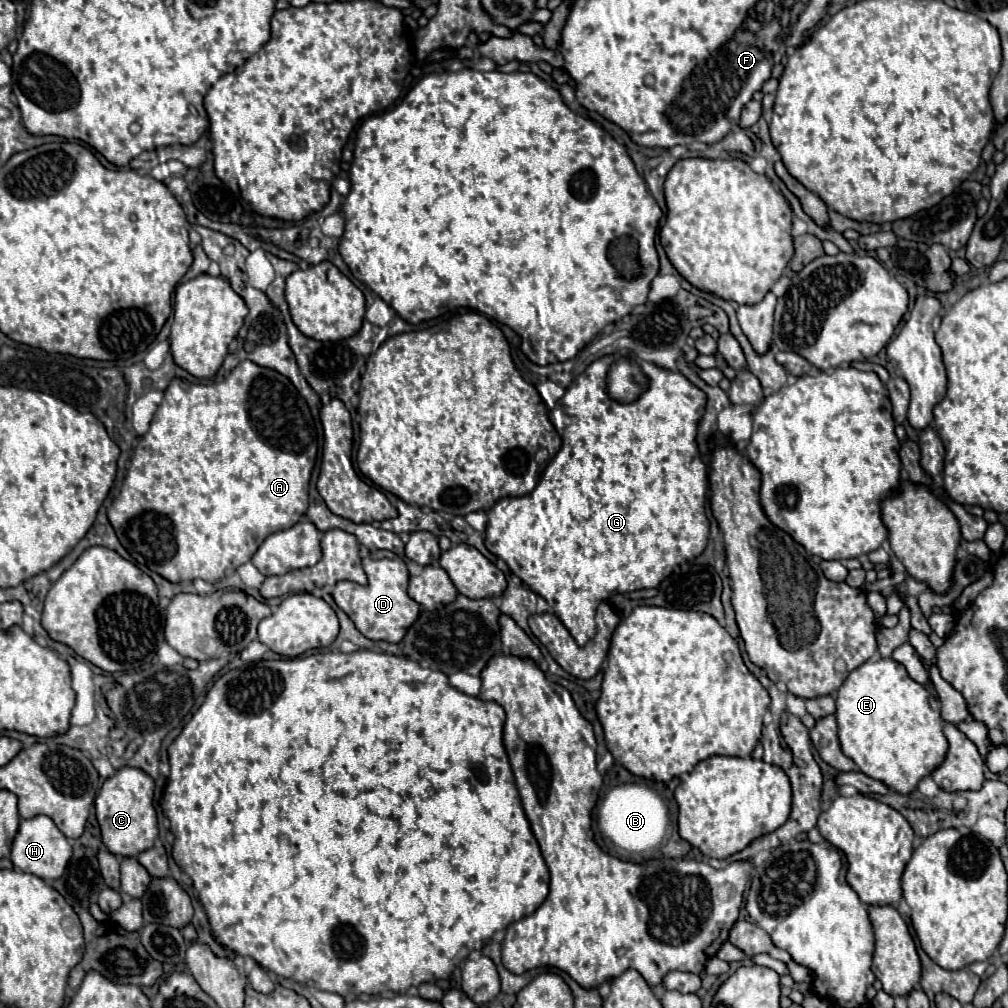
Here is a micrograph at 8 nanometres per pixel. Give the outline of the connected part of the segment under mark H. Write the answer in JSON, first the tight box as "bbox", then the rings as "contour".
{"bbox":[11,816,71,880],"contour":[[[33,816],[33,818],[21,820],[13,846],[11,846],[11,862],[15,868],[29,874],[37,874],[43,880],[57,880],[63,876],[69,858],[71,858],[71,844],[59,832],[59,828],[53,824],[51,818]]]}

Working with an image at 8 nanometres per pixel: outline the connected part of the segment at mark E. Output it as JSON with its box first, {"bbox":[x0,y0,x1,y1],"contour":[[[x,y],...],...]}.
{"bbox":[837,658,947,794],"contour":[[[873,658],[857,666],[837,690],[837,724],[839,724],[839,740],[843,754],[849,756],[863,774],[869,774],[875,780],[885,782],[891,790],[901,794],[909,794],[917,788],[917,782],[931,774],[937,768],[947,750],[947,742],[943,736],[943,718],[941,704],[935,700],[929,690],[917,684],[907,670],[895,662],[893,658]]]}

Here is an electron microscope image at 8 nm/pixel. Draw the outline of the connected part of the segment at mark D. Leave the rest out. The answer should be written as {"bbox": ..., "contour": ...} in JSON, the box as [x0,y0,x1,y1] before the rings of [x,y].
{"bbox":[333,550,421,642],"contour":[[[373,550],[367,558],[363,558],[363,570],[367,574],[367,586],[359,586],[355,582],[337,582],[337,596],[333,590],[333,600],[353,620],[363,636],[371,640],[401,642],[421,612],[421,606],[407,594],[409,572],[405,562],[391,550]]]}

